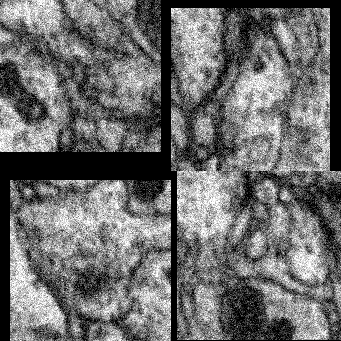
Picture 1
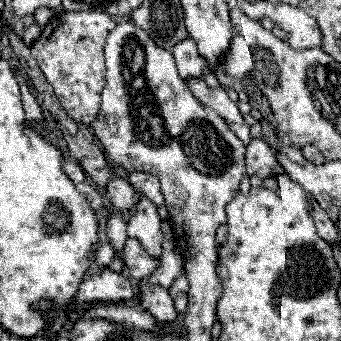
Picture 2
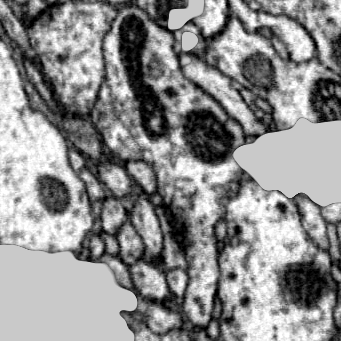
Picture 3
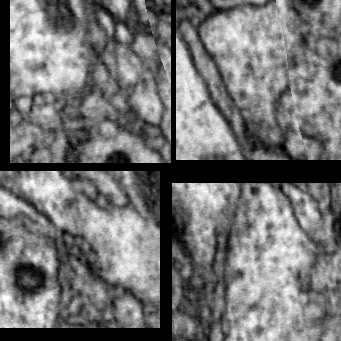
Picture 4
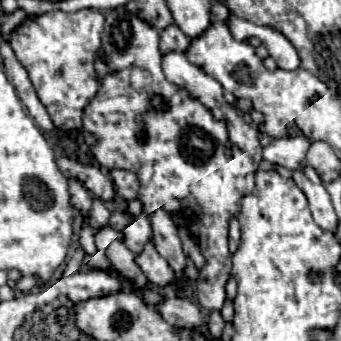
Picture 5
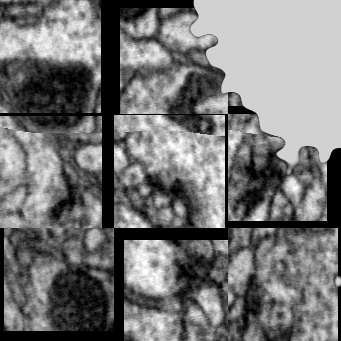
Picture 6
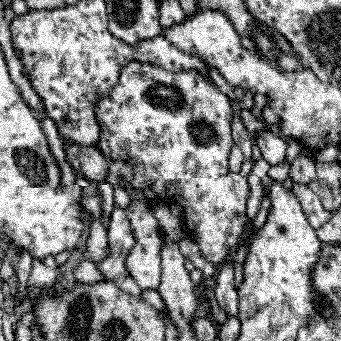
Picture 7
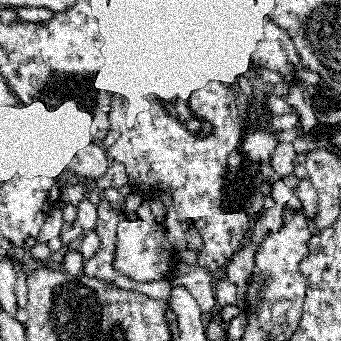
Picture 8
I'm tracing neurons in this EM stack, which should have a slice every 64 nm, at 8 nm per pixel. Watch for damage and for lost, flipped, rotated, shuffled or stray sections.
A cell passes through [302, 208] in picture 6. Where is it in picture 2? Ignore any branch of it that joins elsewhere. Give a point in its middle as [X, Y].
[310, 152]

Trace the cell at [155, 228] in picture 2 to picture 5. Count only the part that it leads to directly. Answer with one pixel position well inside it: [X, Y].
[168, 244]

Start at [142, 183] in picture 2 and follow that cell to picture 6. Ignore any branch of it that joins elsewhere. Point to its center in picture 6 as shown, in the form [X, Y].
[135, 174]

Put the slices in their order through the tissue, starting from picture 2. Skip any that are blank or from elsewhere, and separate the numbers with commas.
2, 3, 5, 4, 7, 1, 8, 6

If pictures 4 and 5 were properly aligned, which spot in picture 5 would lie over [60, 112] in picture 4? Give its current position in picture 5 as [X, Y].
[36, 286]

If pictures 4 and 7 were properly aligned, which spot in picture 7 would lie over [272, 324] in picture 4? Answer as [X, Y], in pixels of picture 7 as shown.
[283, 325]

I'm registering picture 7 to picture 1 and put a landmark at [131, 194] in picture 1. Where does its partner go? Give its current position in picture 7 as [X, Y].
[110, 15]

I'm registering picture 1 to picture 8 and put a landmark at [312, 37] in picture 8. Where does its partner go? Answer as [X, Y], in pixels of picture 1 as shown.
[144, 16]

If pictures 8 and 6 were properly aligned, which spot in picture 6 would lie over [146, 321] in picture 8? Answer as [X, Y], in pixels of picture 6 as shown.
[157, 335]

